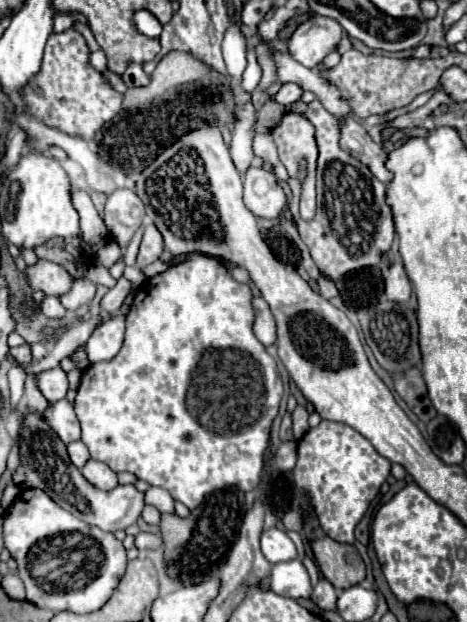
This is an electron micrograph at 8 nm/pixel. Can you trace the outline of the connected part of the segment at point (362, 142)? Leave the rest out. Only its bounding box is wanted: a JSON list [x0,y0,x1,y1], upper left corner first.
[340,115,390,183]

